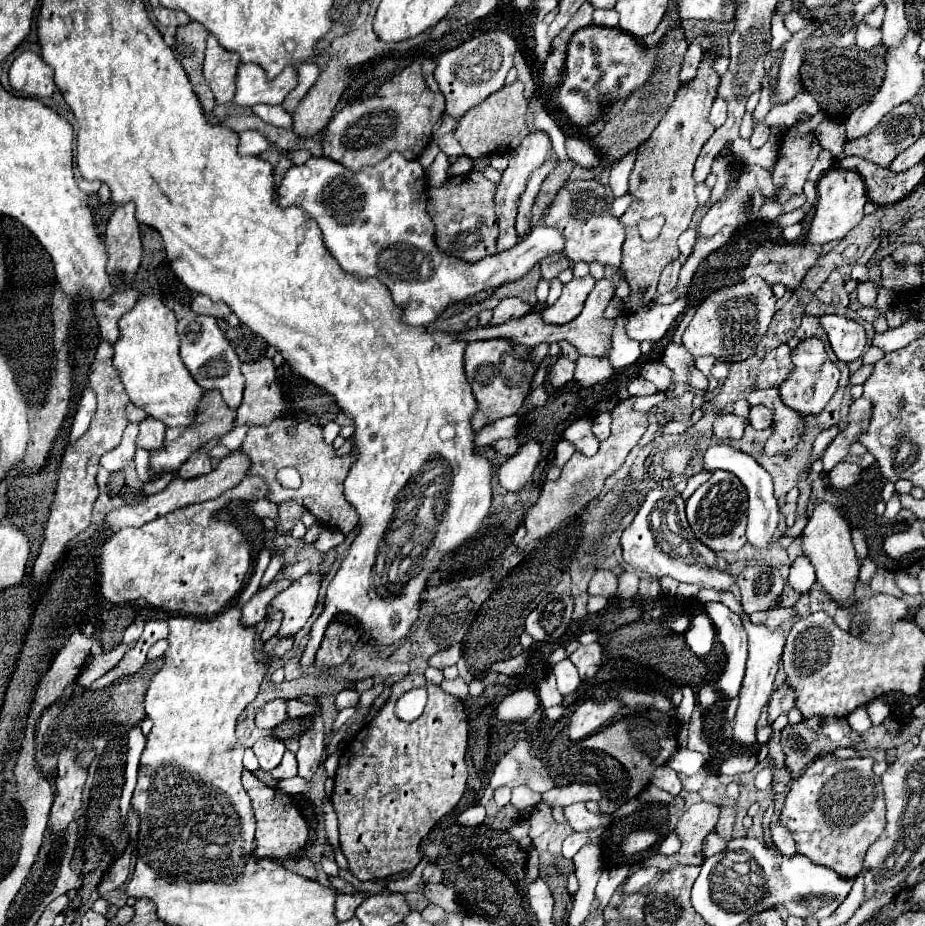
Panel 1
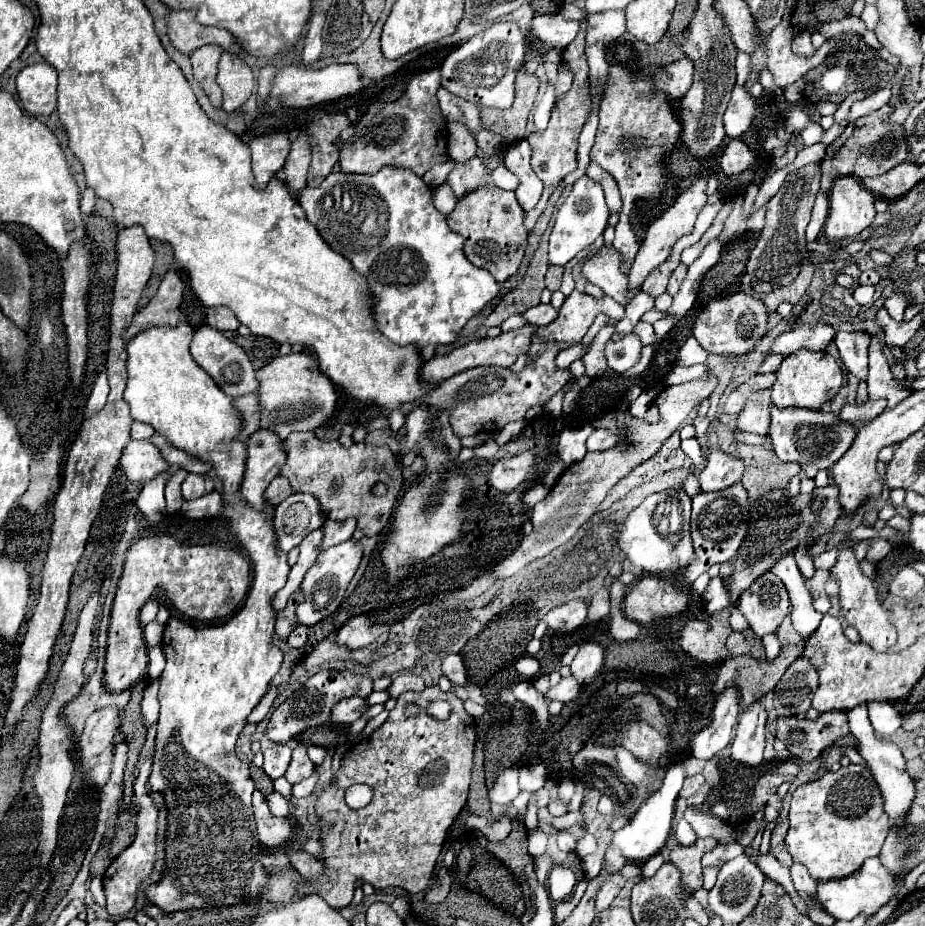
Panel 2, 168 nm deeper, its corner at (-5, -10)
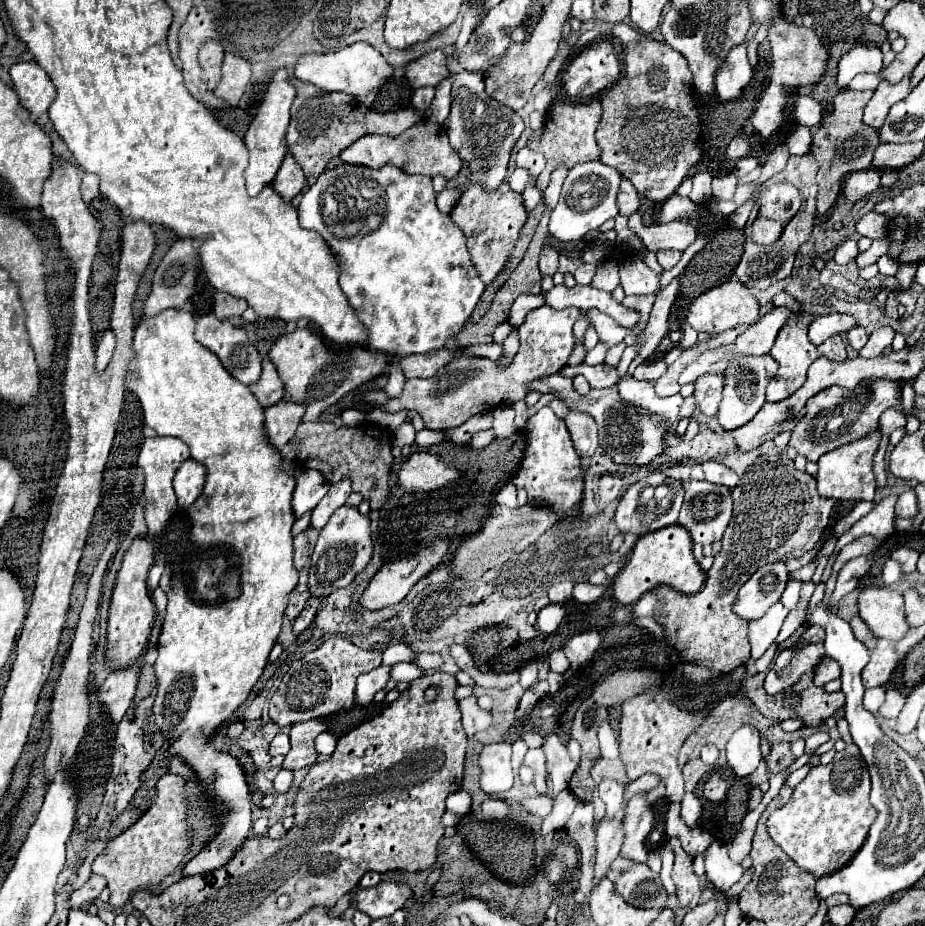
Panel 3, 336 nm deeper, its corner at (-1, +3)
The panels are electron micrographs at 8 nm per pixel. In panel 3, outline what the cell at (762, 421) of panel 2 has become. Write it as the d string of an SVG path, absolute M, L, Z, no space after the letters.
M752 356L752 358L736 358L728 368L726 368L726 386L718 410L718 422L724 430L736 430L750 422L756 412L764 406L764 390L768 382L774 378L778 370L778 362L774 362L772 356Z

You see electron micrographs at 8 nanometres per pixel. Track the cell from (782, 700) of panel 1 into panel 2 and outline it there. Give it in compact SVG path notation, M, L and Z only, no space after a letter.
M798 657L774 687L774 707L780 715L806 713L818 687L818 671L806 657Z

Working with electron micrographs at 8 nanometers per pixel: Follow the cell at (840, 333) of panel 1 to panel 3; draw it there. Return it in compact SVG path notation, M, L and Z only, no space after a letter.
M854 326L854 328L850 328L846 332L846 338L848 338L848 344L858 352L860 348L864 348L864 344L868 340L868 334L866 334L866 330L862 326Z

